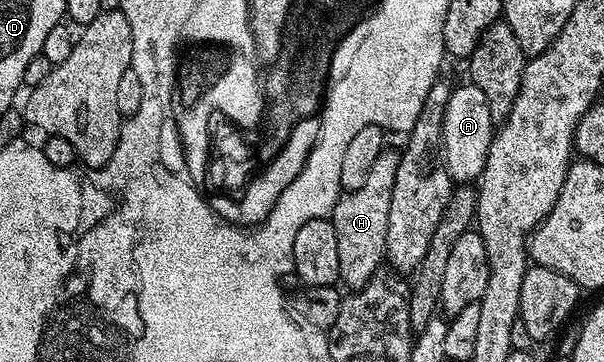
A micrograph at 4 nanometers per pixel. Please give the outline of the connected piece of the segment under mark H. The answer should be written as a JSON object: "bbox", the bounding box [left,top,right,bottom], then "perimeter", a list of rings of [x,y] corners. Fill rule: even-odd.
{"bbox":[331,150,398,290],"perimeter":[[[386,150],[375,158],[367,179],[359,190],[345,192],[337,199],[337,205],[333,207],[331,219],[335,226],[335,238],[339,238],[339,274],[340,283],[346,284],[346,289],[356,290],[364,286],[376,272],[382,267],[385,260],[385,247],[387,246],[387,214],[391,210],[391,190],[395,186],[395,174],[397,173],[398,153]]]}

